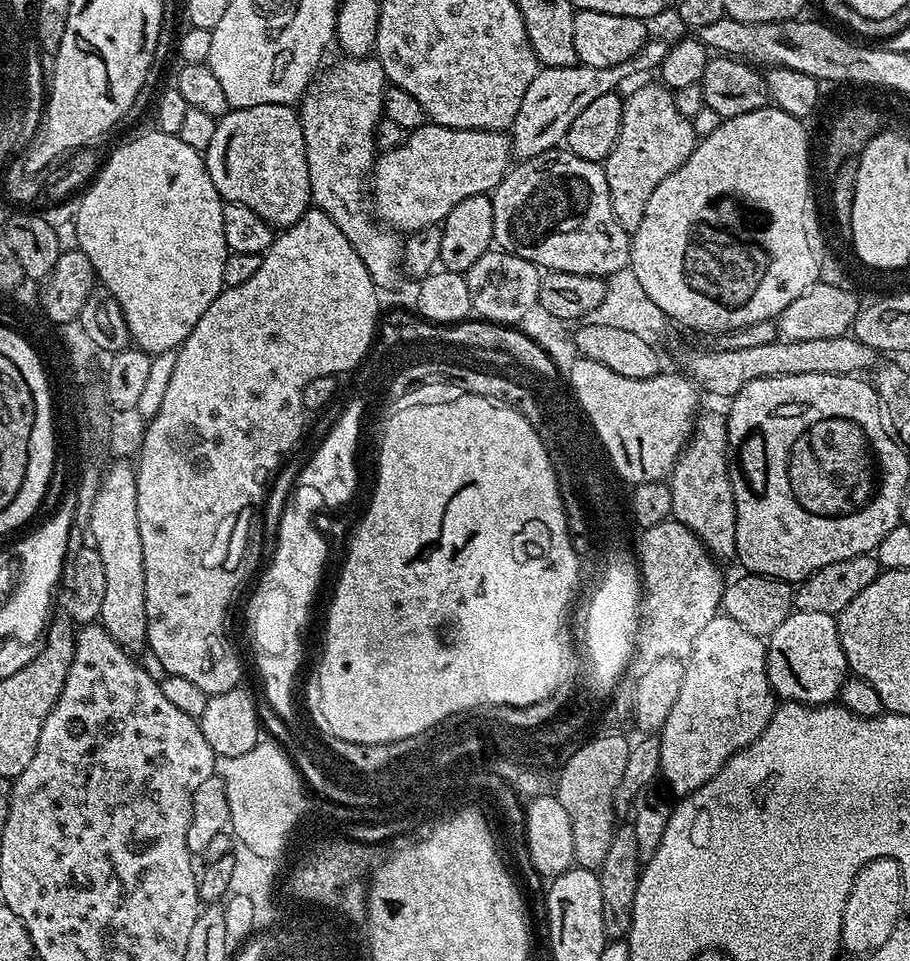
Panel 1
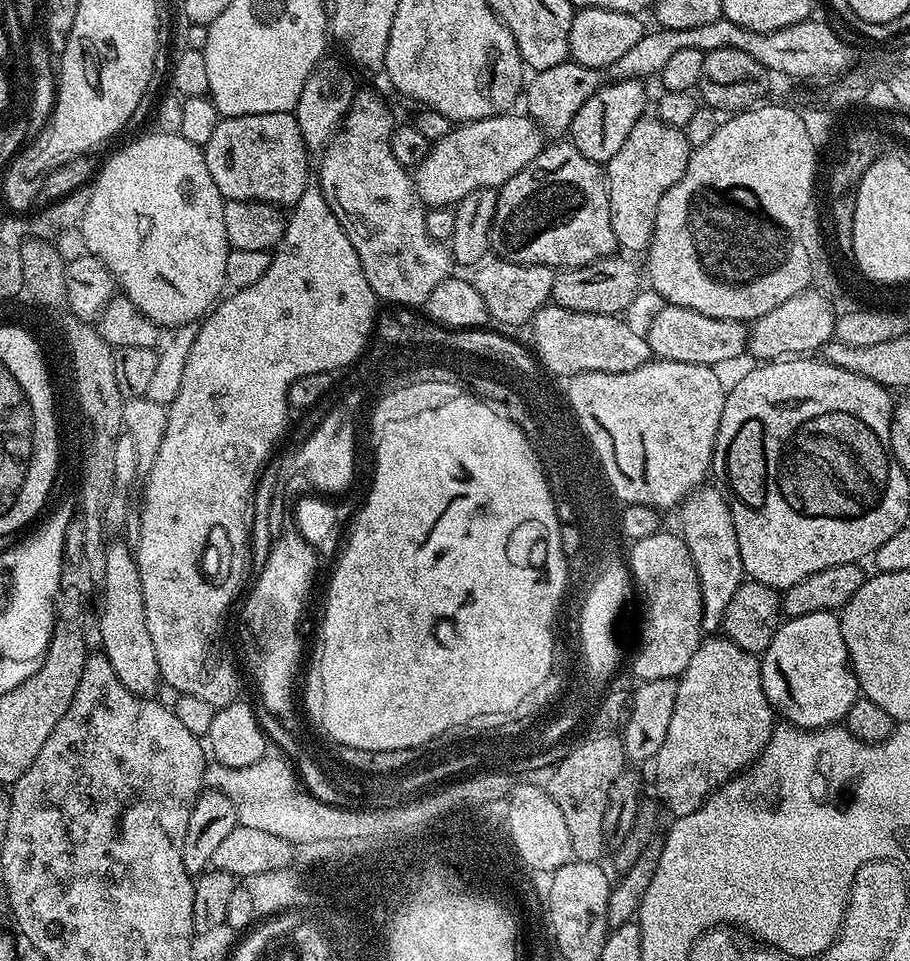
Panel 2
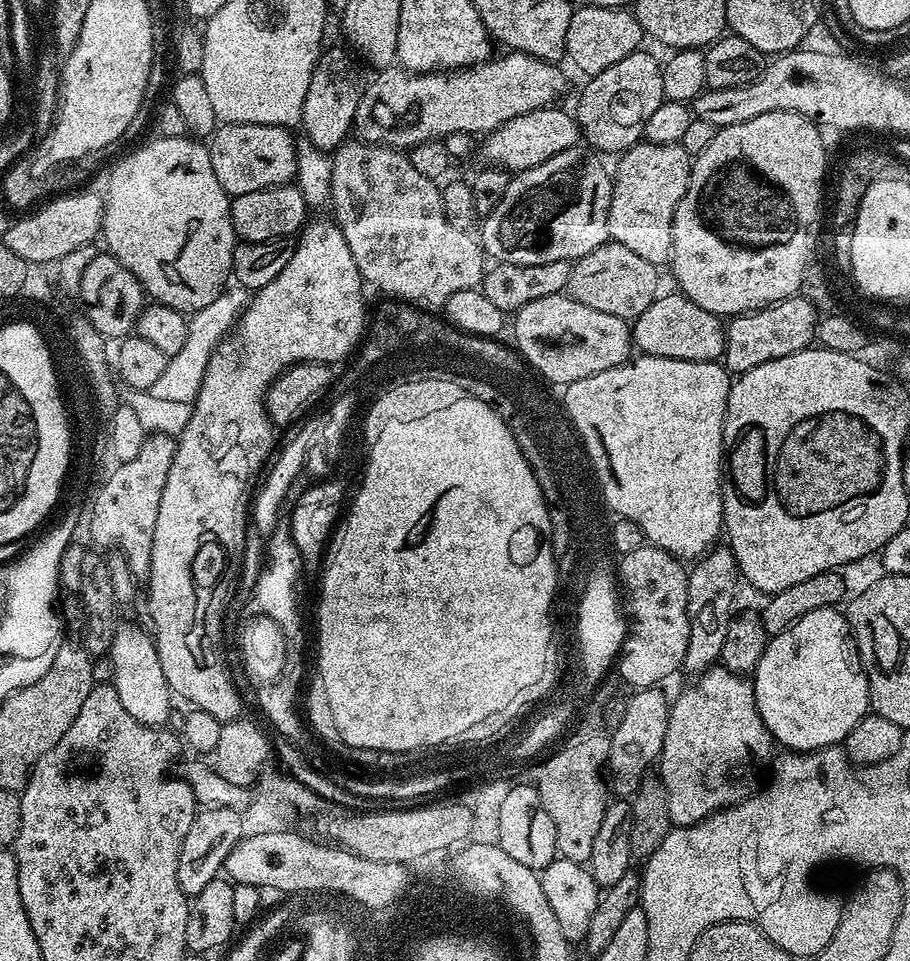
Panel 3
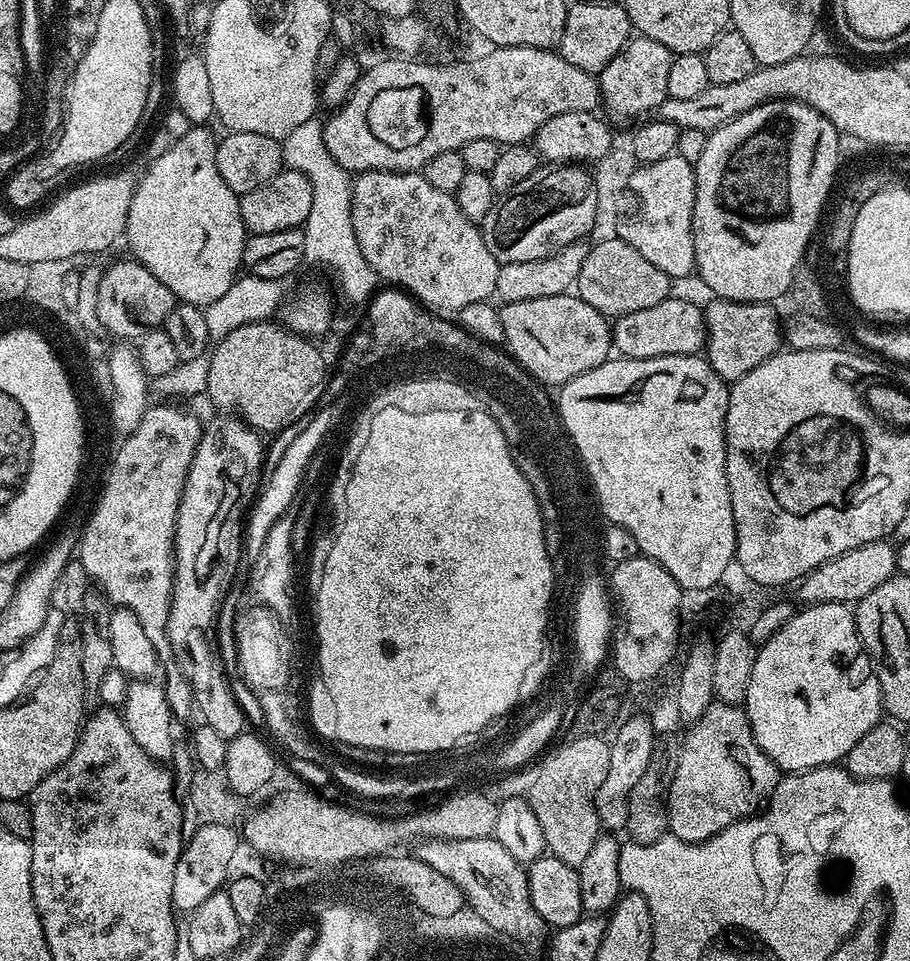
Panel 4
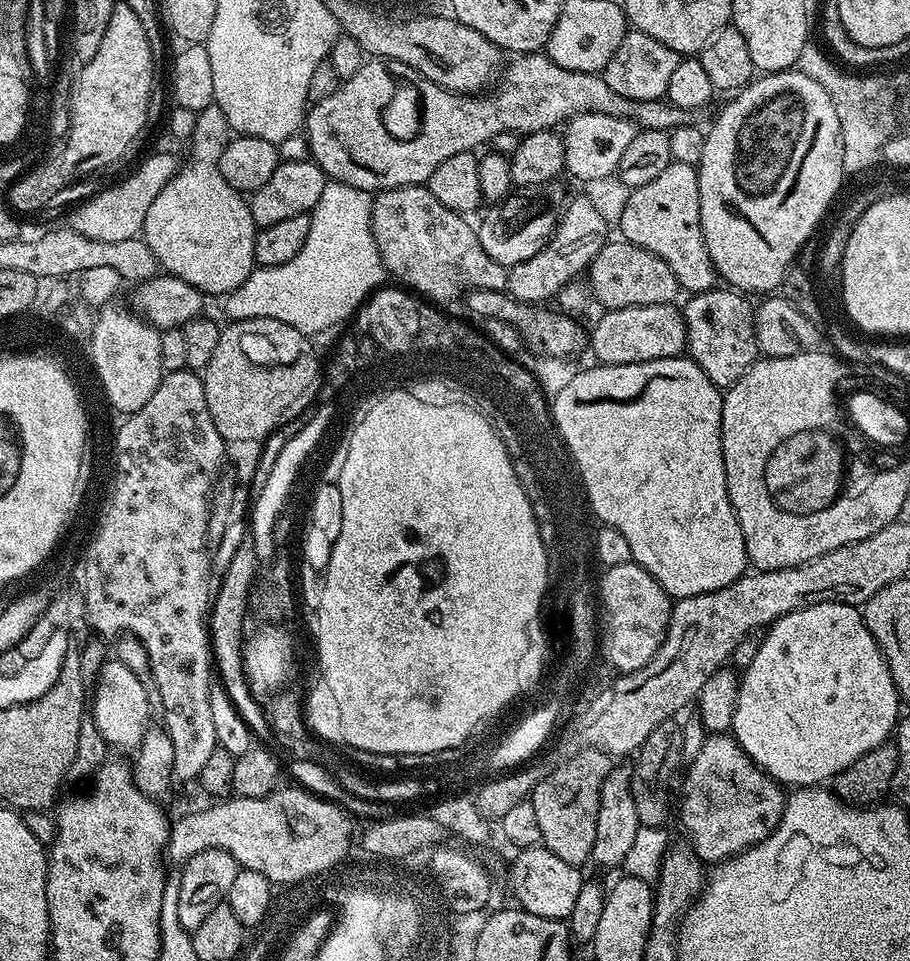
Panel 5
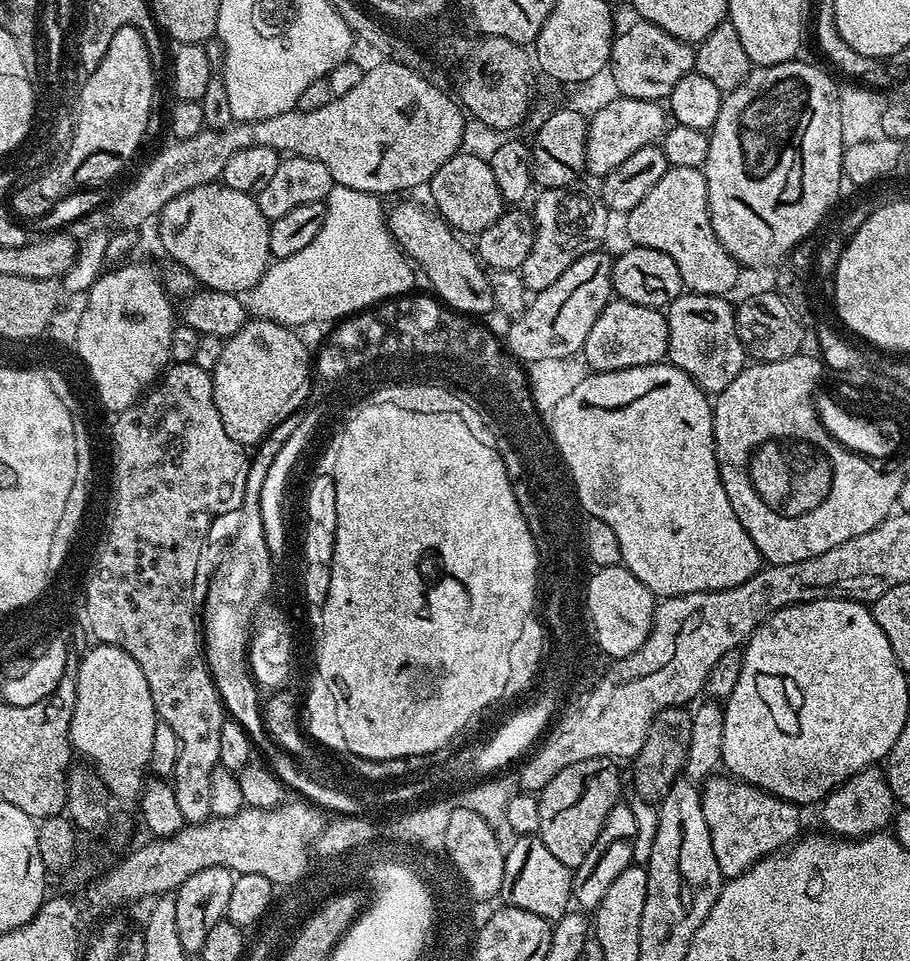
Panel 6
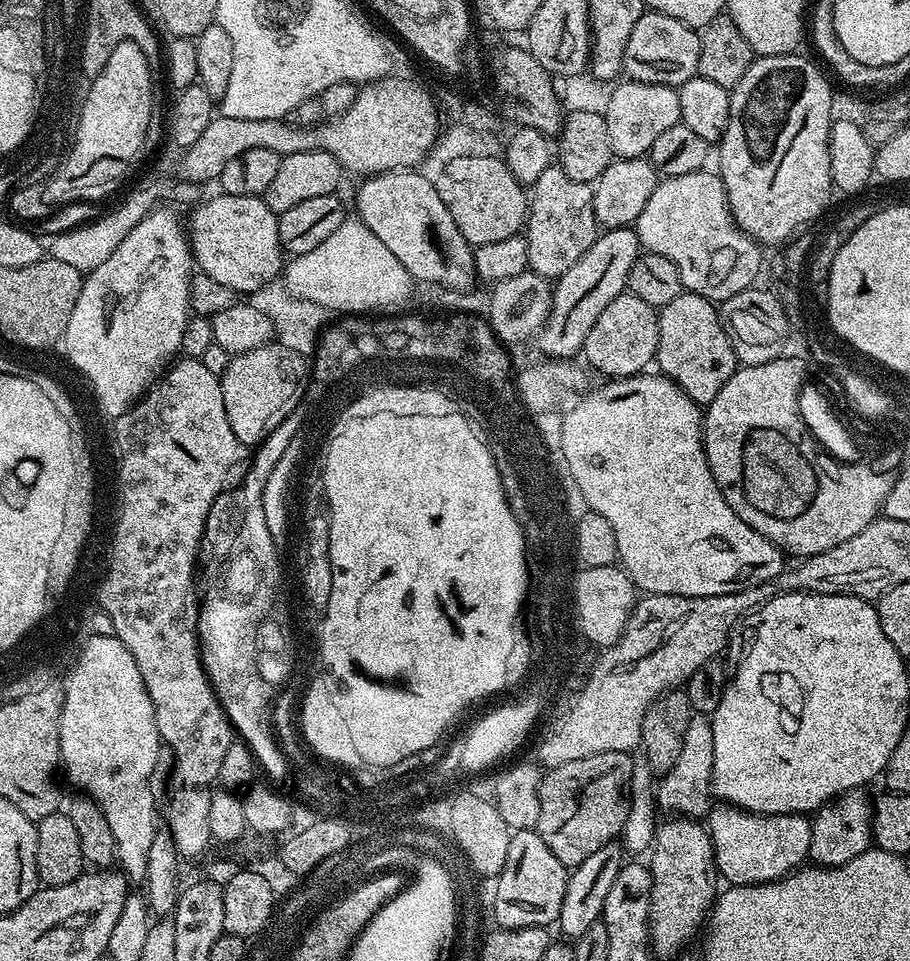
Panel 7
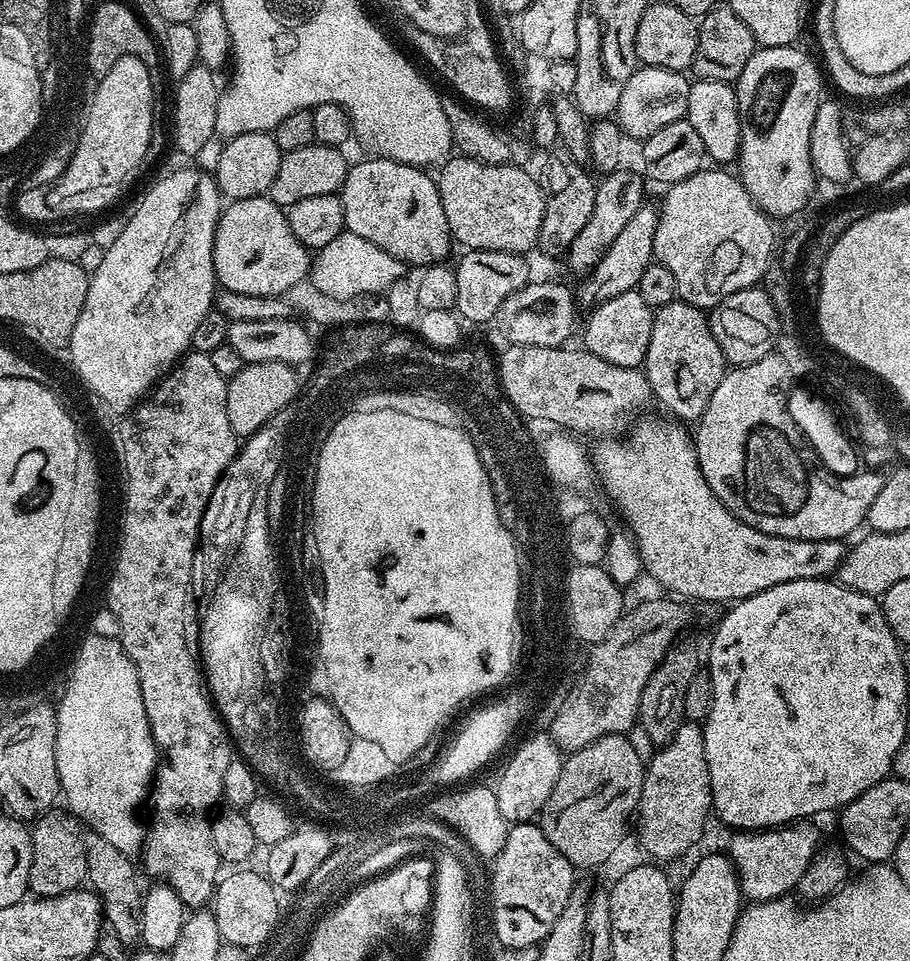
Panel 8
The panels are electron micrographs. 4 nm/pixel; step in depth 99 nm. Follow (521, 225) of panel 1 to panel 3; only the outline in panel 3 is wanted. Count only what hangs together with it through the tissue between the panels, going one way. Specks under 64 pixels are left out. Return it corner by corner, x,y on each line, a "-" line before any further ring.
577,146
546,158
542,166
515,173
508,181
506,194
492,213
483,217
485,253
502,264
538,266
555,260
575,262
609,243
612,178
599,159
603,160
595,151

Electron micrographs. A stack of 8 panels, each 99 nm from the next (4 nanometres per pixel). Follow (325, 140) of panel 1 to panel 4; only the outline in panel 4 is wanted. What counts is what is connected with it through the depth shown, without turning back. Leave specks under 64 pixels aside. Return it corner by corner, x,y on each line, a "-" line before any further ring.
361,172
351,183
354,238
358,238
362,258
370,262
385,285
403,290
428,311
447,318
460,313
470,302
495,297
500,264
486,250
483,231
458,210
453,193
430,186
420,172

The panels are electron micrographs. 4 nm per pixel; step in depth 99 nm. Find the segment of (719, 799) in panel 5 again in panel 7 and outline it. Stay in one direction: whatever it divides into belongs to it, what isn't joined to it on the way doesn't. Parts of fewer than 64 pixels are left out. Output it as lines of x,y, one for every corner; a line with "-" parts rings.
720,802
709,811
706,827
712,840
717,873
723,879
725,876
732,886
781,880
808,860
812,821
804,814
763,816

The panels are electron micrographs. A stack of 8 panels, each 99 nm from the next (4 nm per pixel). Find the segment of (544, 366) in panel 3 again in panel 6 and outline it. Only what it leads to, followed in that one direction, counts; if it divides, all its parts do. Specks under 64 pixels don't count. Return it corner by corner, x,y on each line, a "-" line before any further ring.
402,202
389,209
387,224
401,251
426,274
433,293
449,309
465,314
493,311
489,273
471,247
464,248
459,235
439,215
414,202

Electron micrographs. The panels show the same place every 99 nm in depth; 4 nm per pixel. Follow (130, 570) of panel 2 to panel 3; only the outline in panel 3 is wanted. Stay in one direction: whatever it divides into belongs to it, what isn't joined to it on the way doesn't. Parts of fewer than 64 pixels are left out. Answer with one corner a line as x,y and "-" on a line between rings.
122,623
115,629
110,651
112,675
110,683
116,689
118,702
126,706
130,718
136,718
148,728
160,728
168,720
174,693
169,690
166,674
162,674
162,662
158,662
158,650
153,637
136,624

